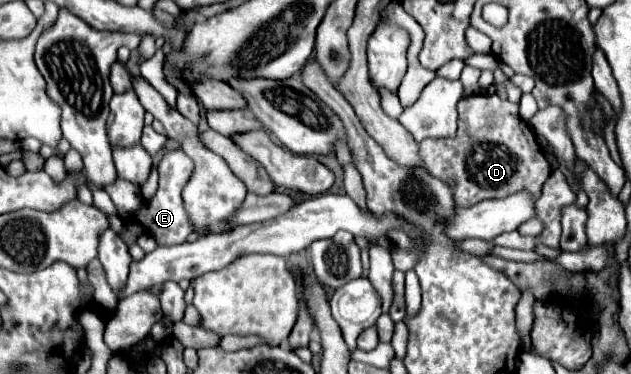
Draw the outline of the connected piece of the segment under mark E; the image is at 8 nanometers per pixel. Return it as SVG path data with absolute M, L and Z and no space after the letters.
M181 149L167 151L159 161L159 189L153 195L153 199L149 199L141 207L139 215L133 215L133 221L141 225L157 241L157 245L179 245L187 241L187 237L195 231L193 223L189 223L189 215L181 199L181 191L187 179L191 179L191 175L193 175L193 161Z

